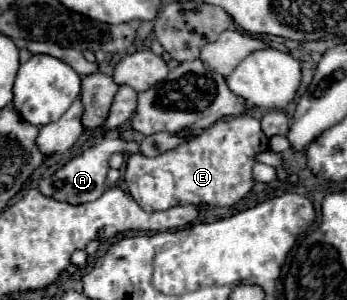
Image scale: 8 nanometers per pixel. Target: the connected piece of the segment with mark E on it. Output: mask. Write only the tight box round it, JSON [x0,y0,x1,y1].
[126,115,268,211]

